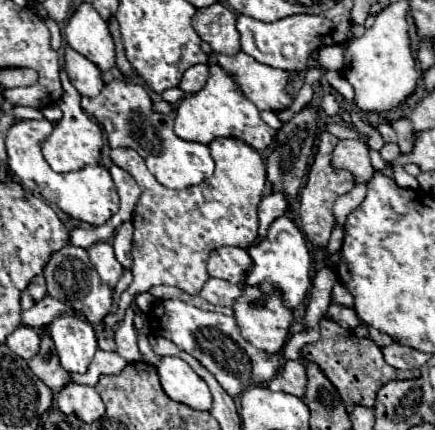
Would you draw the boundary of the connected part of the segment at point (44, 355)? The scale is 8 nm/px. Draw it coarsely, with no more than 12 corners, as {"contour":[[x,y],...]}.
{"contour":[[41,335],[41,349],[29,361],[31,371],[55,393],[69,381],[53,339]]}

